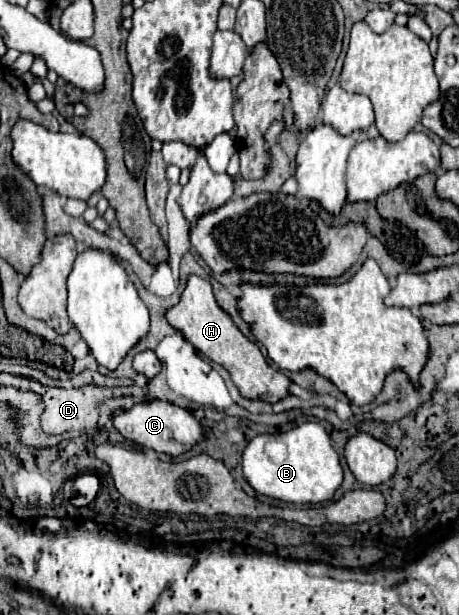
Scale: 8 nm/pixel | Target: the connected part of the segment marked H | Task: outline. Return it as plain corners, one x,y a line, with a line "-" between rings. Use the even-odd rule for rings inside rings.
191,275
185,291
181,295
181,301
167,311
167,321
169,321
171,327
181,331
183,337
199,353
203,353
207,359
223,365
229,371
235,387
239,389
239,393
243,397
261,399
261,401
267,401
267,403
277,403
277,401
289,397
291,379
283,371
273,369
265,361
261,349
237,329
233,319
217,305
209,281
205,281
197,275

